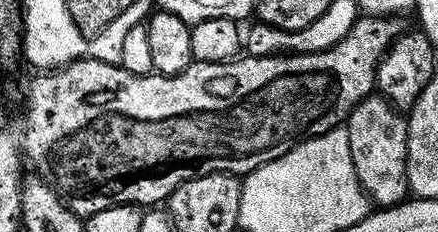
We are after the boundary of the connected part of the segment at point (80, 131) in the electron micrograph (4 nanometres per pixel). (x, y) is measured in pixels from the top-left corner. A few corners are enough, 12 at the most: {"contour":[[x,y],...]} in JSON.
{"contour":[[402,33],[38,73],[25,154],[79,216],[342,125]]}

